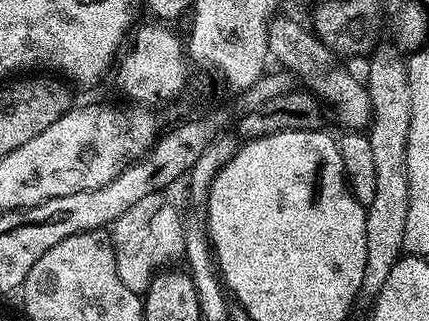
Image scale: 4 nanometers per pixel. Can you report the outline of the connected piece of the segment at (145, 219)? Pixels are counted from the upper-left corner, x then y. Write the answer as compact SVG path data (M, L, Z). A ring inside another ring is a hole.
M157 192L141 198L136 205L121 214L109 232L115 251L117 274L121 282L129 286L129 290L140 294L146 292L160 270L178 265L184 259L183 216L165 197L163 192Z

